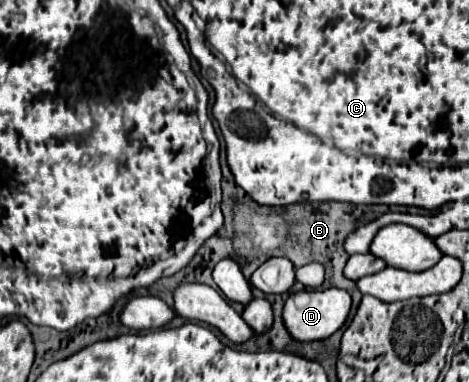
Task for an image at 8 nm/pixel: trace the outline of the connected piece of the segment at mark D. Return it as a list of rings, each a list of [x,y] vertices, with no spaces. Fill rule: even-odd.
[[[326,289],[326,291],[300,291],[300,293],[290,293],[290,297],[284,303],[282,319],[284,327],[296,341],[320,341],[330,337],[334,331],[338,331],[348,313],[350,313],[352,299],[348,291],[344,289]]]

